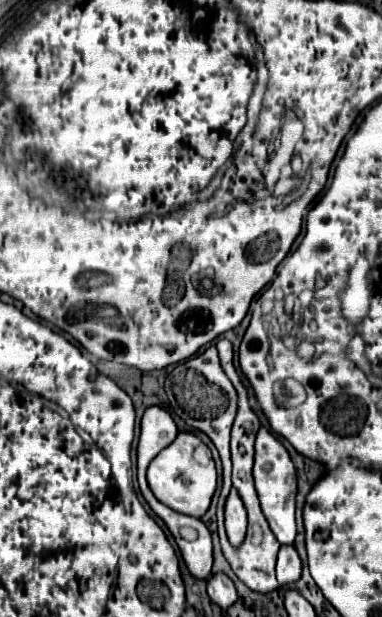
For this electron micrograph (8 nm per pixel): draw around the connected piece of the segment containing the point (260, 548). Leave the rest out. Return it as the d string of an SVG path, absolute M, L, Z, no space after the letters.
M248 496L244 498L244 506L248 510L248 530L246 530L246 538L242 542L242 546L230 546L230 542L226 538L222 538L222 552L226 556L226 560L230 562L232 570L236 572L236 576L250 588L256 592L272 592L278 588L276 582L276 574L274 574L274 564L276 564L276 552L278 552L278 540L274 538L274 534L270 534L270 526L260 510L260 502L258 496Z

